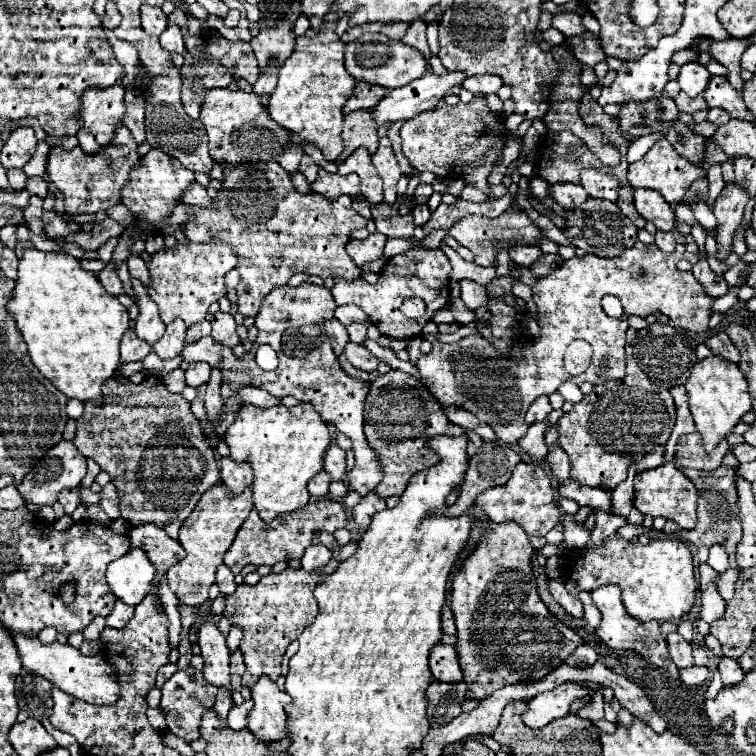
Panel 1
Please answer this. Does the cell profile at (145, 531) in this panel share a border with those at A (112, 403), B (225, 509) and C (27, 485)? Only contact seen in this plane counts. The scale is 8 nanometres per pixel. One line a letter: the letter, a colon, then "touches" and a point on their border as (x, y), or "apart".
A: touches (158, 526)
B: touches (180, 559)
C: apart

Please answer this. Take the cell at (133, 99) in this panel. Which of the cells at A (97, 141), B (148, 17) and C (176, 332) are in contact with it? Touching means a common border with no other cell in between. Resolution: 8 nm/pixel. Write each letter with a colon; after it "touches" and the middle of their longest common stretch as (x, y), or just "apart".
A: touches (124, 106)
B: apart
C: apart

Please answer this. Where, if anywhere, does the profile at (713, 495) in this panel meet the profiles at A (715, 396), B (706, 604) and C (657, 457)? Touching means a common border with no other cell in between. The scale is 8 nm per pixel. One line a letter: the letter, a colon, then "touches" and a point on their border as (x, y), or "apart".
A: apart
B: touches (717, 589)
C: apart

